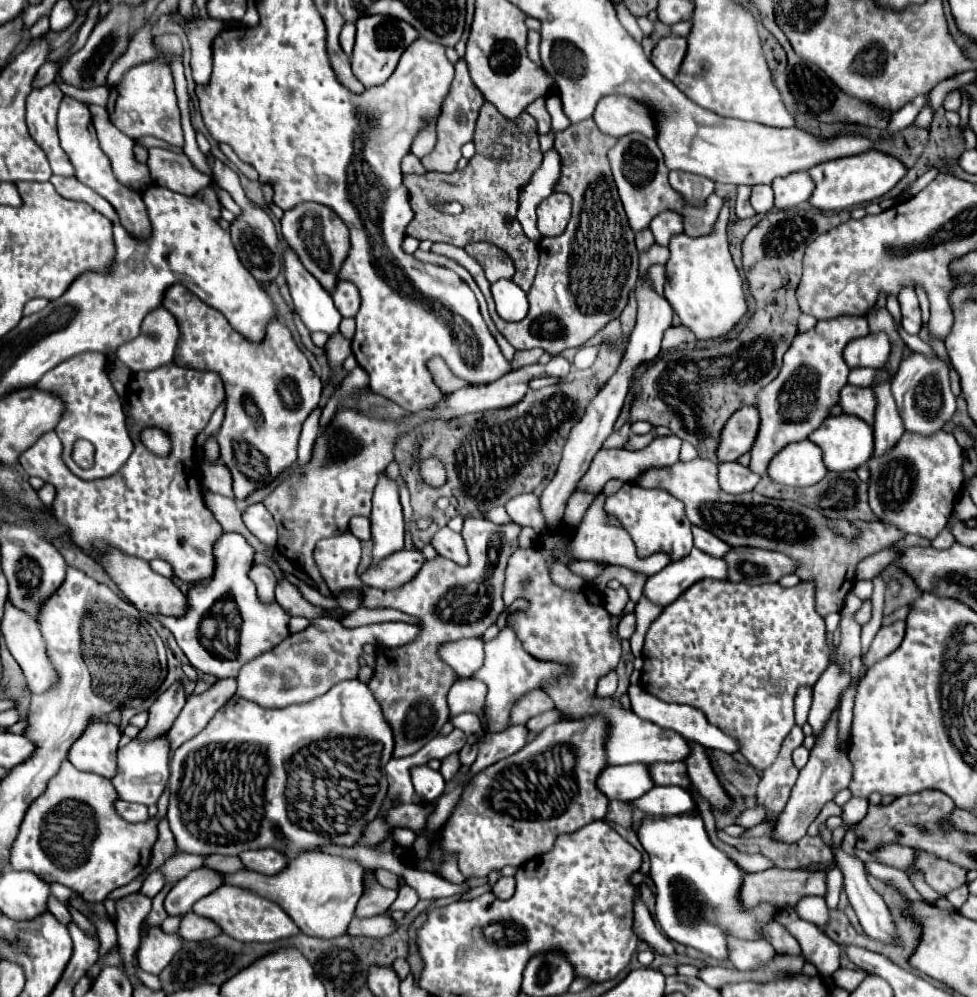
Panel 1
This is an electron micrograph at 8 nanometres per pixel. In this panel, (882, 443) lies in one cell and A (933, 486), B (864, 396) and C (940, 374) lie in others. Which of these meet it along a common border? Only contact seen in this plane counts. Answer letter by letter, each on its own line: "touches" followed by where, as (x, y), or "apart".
A: touches (891, 448)
B: touches (876, 405)
C: touches (896, 407)

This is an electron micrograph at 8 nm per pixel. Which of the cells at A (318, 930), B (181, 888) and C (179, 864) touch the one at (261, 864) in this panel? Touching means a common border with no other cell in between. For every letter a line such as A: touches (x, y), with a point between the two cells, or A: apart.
A: touches (267, 874)
B: apart
C: apart

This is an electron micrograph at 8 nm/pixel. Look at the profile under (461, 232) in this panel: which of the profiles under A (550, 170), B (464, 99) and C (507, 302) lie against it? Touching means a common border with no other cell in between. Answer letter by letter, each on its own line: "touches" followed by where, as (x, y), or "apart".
A: touches (517, 204)
B: touches (431, 171)
C: touches (518, 285)

